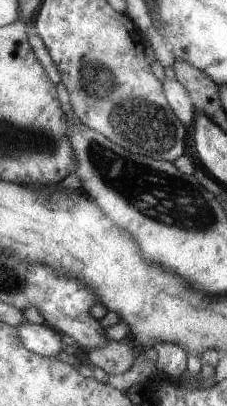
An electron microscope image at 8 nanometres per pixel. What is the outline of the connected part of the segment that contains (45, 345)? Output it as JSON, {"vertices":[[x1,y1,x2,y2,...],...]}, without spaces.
{"vertices":[[25,322,18,328,18,335,29,351,46,358,57,358,63,351,71,351,61,340,62,334,56,329,43,324,30,324]]}

